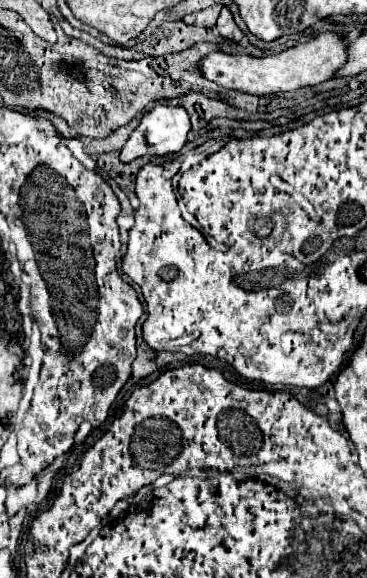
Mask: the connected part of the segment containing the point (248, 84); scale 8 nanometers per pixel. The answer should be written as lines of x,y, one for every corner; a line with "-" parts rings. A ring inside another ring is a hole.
335,31
321,33
307,43
299,43
287,51
281,51
279,55
267,55
267,57
251,57
251,55
229,55
223,51
209,53
203,63
201,71
207,79
227,87
227,89
239,89
253,95
269,95
279,91
295,91
305,85
317,85
321,81
331,79
343,65
347,55
347,43
343,43
343,35

